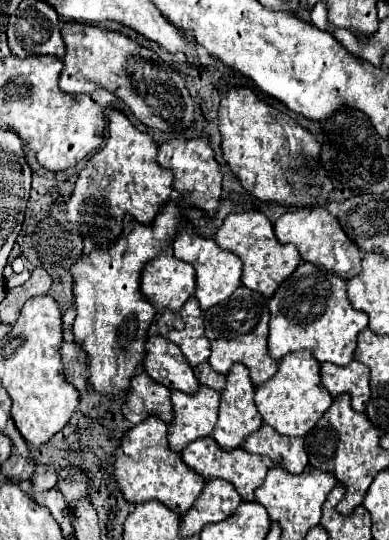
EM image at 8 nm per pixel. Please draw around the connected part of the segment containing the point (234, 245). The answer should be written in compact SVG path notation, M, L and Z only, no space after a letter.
M246 211L246 213L230 213L222 227L216 231L216 243L222 249L228 249L232 253L236 253L242 263L242 285L260 291L266 297L272 297L274 291L278 289L278 285L300 265L302 257L296 249L296 245L282 245L278 243L278 239L274 237L274 227L270 223L270 219L260 213L260 211Z

